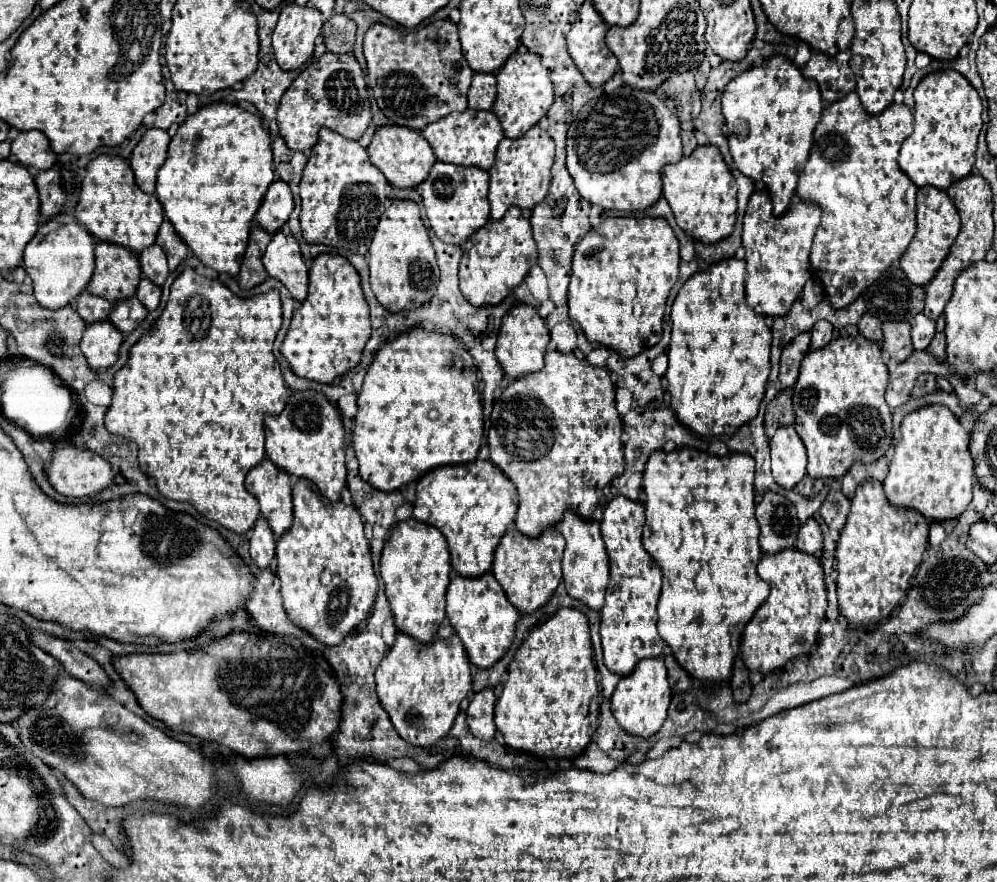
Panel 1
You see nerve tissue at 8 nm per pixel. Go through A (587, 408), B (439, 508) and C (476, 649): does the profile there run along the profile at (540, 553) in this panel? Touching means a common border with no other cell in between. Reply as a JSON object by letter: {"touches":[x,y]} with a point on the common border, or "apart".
{"A":{"touches":[529,535]},"B":{"touches":[497,545]},"C":{"touches":[505,593]}}

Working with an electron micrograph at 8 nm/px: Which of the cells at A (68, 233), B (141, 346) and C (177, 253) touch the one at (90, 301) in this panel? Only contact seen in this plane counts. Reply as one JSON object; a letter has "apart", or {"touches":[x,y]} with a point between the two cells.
{"A":{"touches":[78,296]},"B":"apart","C":"apart"}

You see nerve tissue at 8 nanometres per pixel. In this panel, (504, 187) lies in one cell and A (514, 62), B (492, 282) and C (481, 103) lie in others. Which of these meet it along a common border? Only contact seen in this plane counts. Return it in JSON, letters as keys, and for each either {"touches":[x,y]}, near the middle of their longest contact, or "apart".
{"A":{"touches":[522,134]},"B":{"touches":[506,211]},"C":"apart"}

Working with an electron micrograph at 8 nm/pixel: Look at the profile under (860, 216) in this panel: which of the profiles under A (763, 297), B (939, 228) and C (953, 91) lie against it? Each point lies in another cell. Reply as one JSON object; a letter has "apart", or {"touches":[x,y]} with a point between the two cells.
{"A":{"touches":[815,233]},"B":{"touches":[915,225]},"C":{"touches":[898,154]}}

